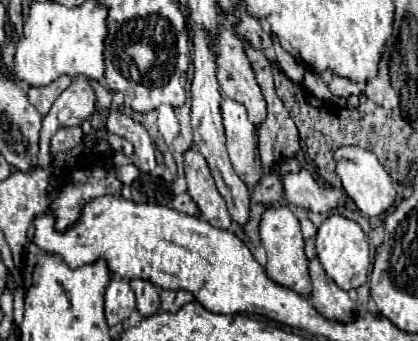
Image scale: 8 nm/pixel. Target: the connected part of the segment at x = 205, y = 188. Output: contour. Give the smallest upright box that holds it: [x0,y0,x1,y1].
[184,147,232,229]

